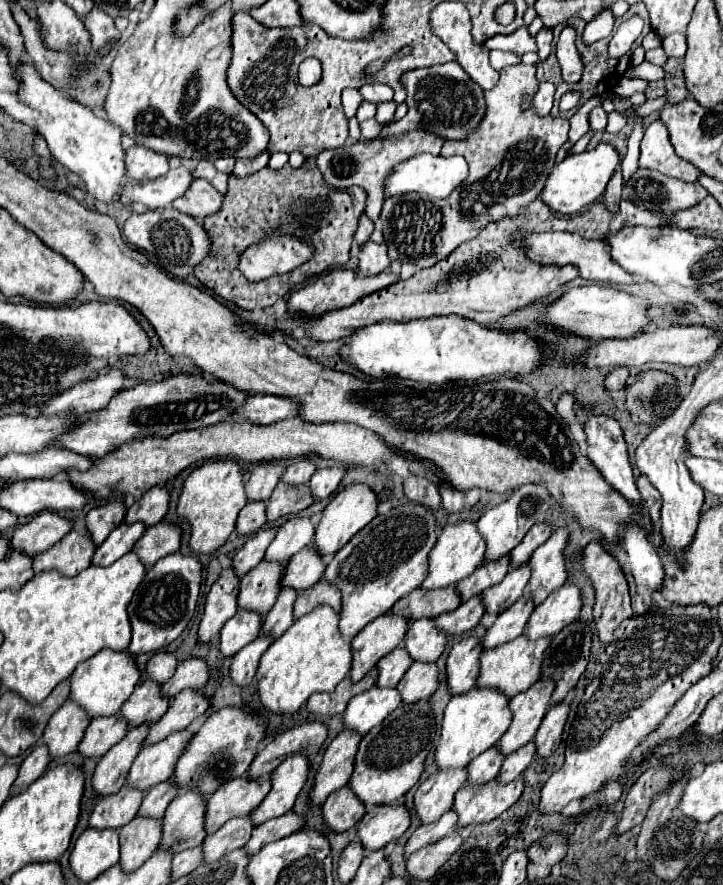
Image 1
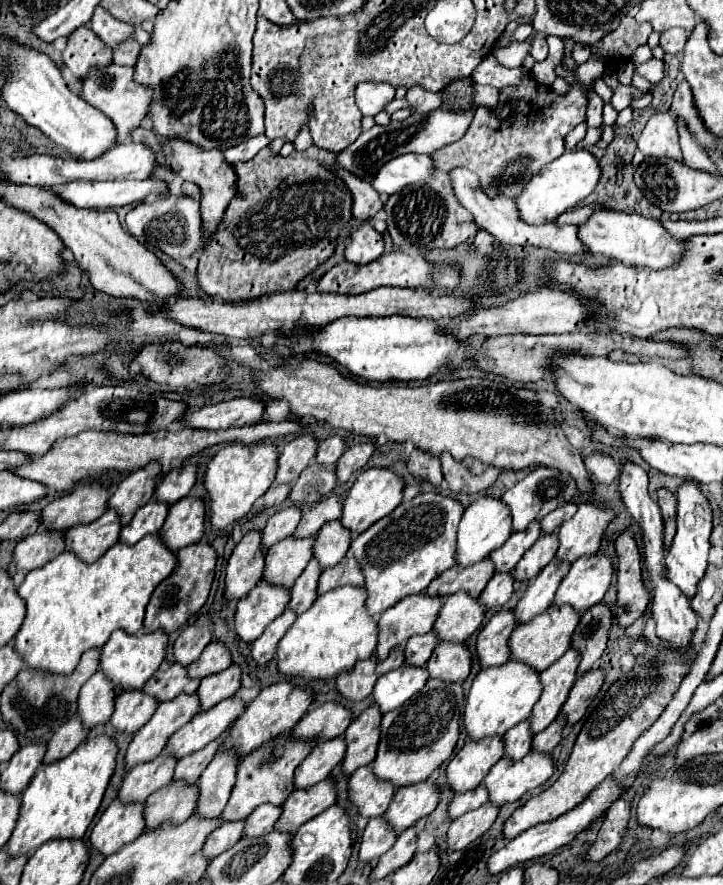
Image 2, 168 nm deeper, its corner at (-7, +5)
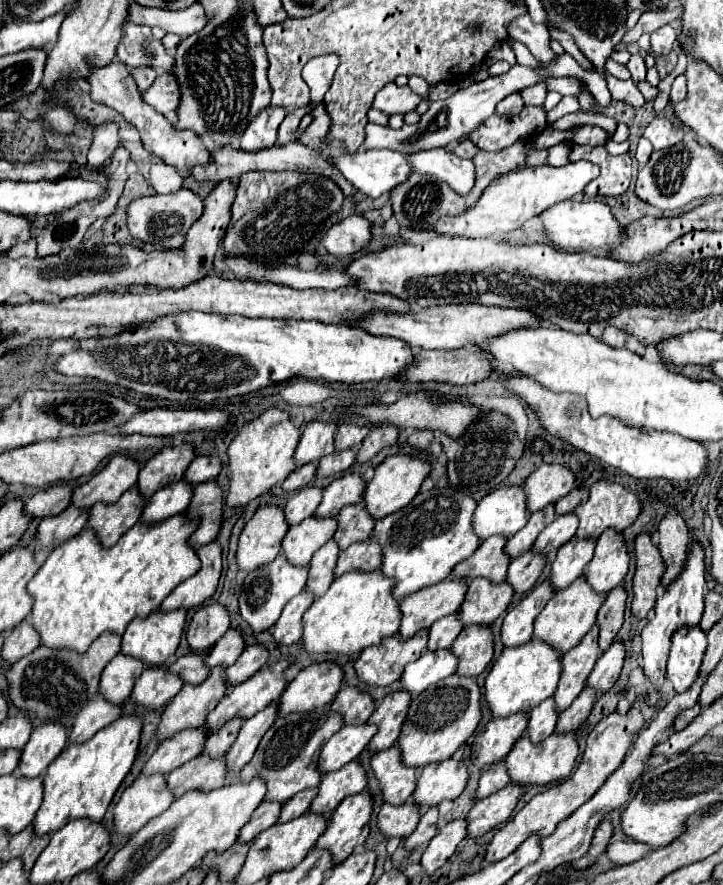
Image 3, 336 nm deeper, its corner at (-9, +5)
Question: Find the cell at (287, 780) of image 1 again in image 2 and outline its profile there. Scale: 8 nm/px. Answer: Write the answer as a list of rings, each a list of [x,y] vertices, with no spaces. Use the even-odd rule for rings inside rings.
[[[343,737],[319,741],[317,747],[295,769],[295,789],[305,789],[327,779],[333,767],[343,761],[345,749],[347,749],[347,743]]]

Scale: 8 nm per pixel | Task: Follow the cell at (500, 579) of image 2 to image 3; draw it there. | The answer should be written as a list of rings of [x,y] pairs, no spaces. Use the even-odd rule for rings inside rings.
[[[527,551],[509,563],[505,581],[513,587],[515,595],[523,595],[535,585],[539,573],[543,571],[543,565],[545,565],[543,555],[535,555],[533,551]]]

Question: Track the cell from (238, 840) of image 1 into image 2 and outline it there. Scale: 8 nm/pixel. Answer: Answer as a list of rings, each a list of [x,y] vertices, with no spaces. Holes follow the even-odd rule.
[[[259,805],[245,819],[245,835],[247,837],[261,837],[261,835],[271,833],[279,815],[281,815],[281,807],[277,807],[277,805]]]

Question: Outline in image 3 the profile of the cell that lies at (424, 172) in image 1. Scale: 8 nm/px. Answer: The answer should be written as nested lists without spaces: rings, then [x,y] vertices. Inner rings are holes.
[[[333,143],[331,149],[325,149],[323,153],[337,165],[337,169],[345,175],[347,181],[351,181],[361,193],[365,193],[369,197],[381,197],[383,193],[389,193],[391,189],[395,189],[397,185],[407,181],[409,175],[413,173],[413,167],[407,161],[407,157],[403,153],[397,153],[397,151],[371,149],[371,151],[345,153],[339,143]]]

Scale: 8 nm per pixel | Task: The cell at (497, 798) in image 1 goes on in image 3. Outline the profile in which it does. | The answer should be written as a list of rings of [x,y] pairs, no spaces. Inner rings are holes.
[[[573,731],[567,735],[553,733],[551,737],[547,737],[539,745],[531,745],[531,741],[527,741],[527,735],[523,735],[515,743],[511,753],[505,757],[505,769],[507,769],[511,783],[519,783],[523,787],[549,785],[555,781],[563,781],[571,773],[571,769],[575,765],[575,757],[577,757],[577,741],[575,741]]]

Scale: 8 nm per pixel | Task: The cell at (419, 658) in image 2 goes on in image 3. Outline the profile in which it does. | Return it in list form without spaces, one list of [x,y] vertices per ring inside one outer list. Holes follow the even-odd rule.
[[[449,615],[445,619],[439,619],[437,623],[433,623],[429,627],[427,649],[429,651],[449,649],[451,643],[455,641],[455,637],[461,633],[461,629],[463,629],[463,625],[459,625],[459,621],[455,621],[455,615]]]

